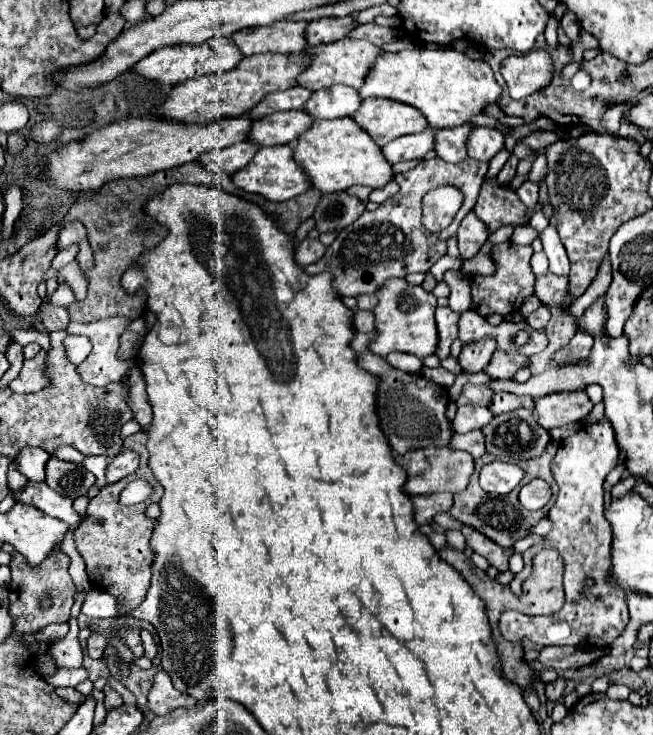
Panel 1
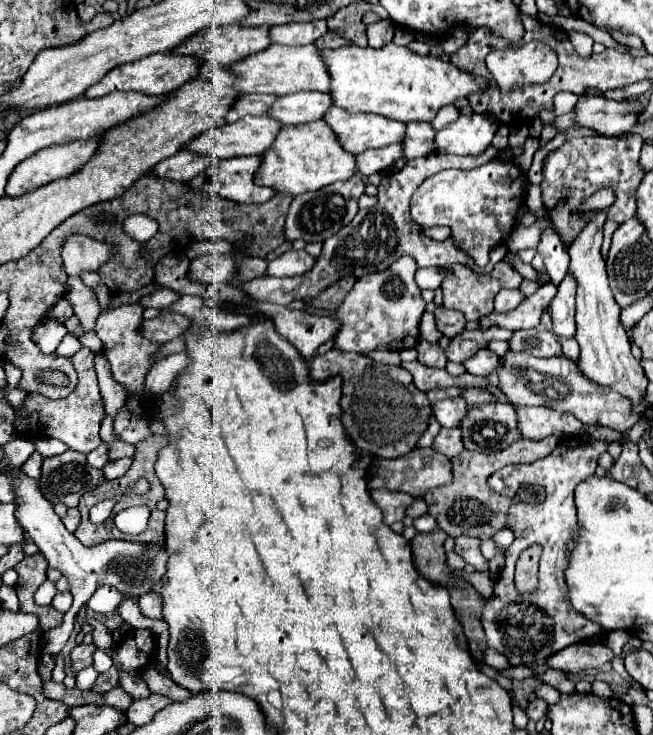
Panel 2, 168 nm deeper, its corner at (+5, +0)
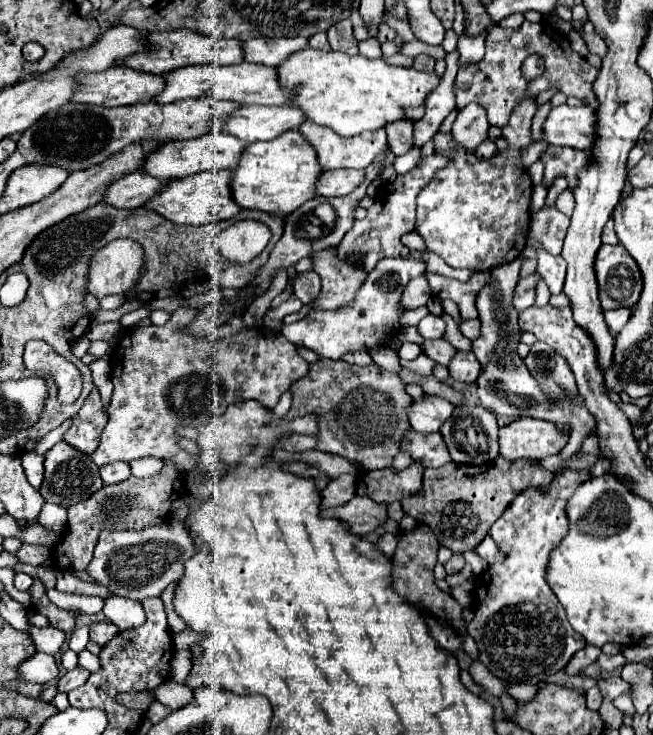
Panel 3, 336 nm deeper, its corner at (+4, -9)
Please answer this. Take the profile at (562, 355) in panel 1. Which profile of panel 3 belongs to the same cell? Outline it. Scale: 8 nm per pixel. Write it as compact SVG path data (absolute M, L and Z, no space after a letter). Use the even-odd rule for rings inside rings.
M520 257L510 261L510 263L492 267L488 285L484 285L484 289L480 289L480 293L476 295L478 319L482 325L480 337L476 341L472 341L472 353L476 355L476 359L480 361L480 367L482 367L482 373L476 381L478 397L480 397L480 403L496 415L508 415L508 417L528 415L528 417L544 419L544 421L550 421L556 425L568 423L572 427L570 441L558 453L558 457L570 459L572 455L578 453L578 447L582 445L584 437L588 437L596 431L596 421L588 413L588 409L584 407L584 401L580 395L578 395L578 407L572 407L572 405L552 407L552 405L548 405L548 401L544 399L544 393L540 391L534 377L526 369L524 361L520 361L520 357L516 353L514 339L520 339L520 327L518 327L518 311L512 305L512 291L514 291L516 281L520 279L520 267L522 267Z

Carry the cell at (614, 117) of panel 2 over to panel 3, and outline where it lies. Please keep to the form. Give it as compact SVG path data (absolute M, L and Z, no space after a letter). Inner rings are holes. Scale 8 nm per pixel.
M588 105L552 107L544 125L544 141L548 145L562 145L572 149L590 149L596 135L596 111Z

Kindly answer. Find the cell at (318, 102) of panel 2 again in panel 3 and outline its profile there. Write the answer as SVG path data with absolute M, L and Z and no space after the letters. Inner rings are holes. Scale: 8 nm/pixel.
M242 105L228 117L222 125L222 131L238 137L244 143L270 141L284 131L296 129L304 123L300 109L292 107L262 107L262 105Z

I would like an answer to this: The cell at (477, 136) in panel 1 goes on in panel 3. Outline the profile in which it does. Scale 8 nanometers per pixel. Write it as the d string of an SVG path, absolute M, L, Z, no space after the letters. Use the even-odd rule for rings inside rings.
M466 105L458 109L456 121L452 123L452 137L466 149L476 149L488 137L488 119L482 105Z

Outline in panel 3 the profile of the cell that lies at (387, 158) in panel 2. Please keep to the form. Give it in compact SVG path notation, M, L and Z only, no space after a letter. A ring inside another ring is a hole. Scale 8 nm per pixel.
M356 169L326 171L318 177L316 197L348 195L352 189L356 189L362 183L362 179L364 179L364 171L356 171Z

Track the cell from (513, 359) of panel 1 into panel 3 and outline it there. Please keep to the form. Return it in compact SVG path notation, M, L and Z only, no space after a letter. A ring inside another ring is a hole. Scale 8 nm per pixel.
M458 351L456 357L452 357L448 369L450 369L450 377L462 383L474 383L480 375L480 363L472 353L466 351Z

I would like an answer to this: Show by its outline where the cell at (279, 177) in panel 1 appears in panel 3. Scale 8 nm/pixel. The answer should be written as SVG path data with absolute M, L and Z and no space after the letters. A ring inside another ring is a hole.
M206 171L184 179L172 179L164 185L164 189L160 189L160 195L156 193L156 197L152 197L152 201L146 201L142 207L166 217L176 225L204 225L230 219L240 211L240 207L232 201L228 187L230 177L232 171Z

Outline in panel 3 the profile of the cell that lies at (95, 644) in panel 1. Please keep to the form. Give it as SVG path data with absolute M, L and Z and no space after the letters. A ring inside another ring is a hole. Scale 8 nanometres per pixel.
M76 667L74 671L68 671L64 677L60 677L60 681L58 681L56 689L58 689L58 691L68 693L68 691L72 691L72 689L76 689L76 687L84 685L84 683L88 681L88 677L90 677L90 671L82 669L82 667Z

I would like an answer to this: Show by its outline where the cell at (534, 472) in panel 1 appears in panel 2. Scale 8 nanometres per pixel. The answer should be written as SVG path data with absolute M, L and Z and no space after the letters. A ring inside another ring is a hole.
M549 436L543 440L519 440L505 450L499 452L471 452L463 450L457 458L453 458L453 482L449 486L433 488L423 498L429 506L429 514L437 518L439 528L447 532L449 536L457 538L461 534L473 536L479 540L491 540L499 530L505 528L507 522L507 508L515 504L509 496L499 496L487 486L487 476L491 476L495 470L507 466L507 464L519 464L519 462L535 462L539 458L545 458L553 452L559 438Z

